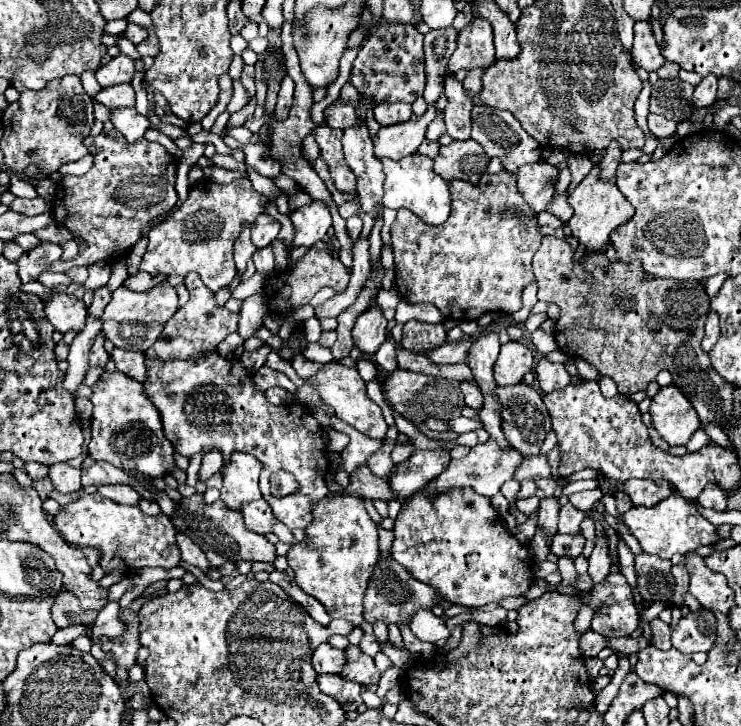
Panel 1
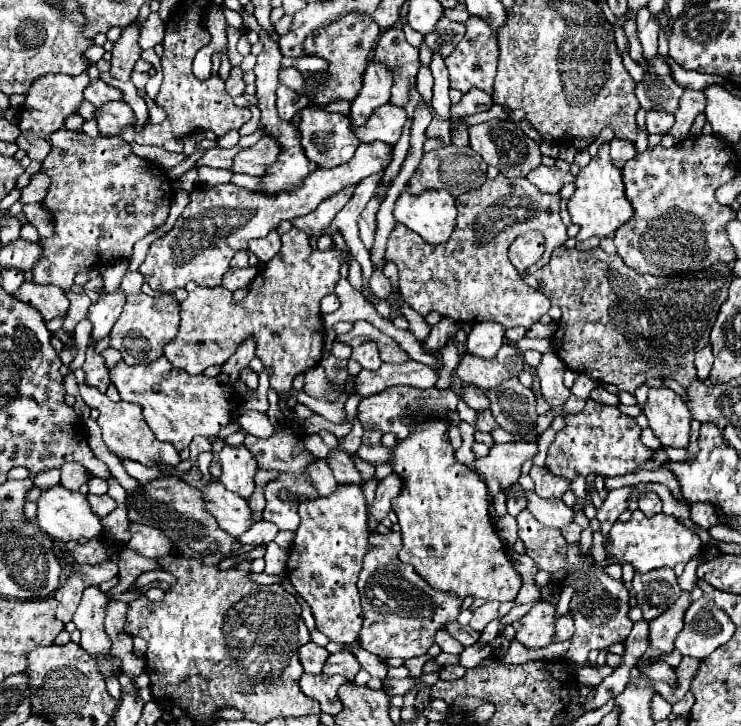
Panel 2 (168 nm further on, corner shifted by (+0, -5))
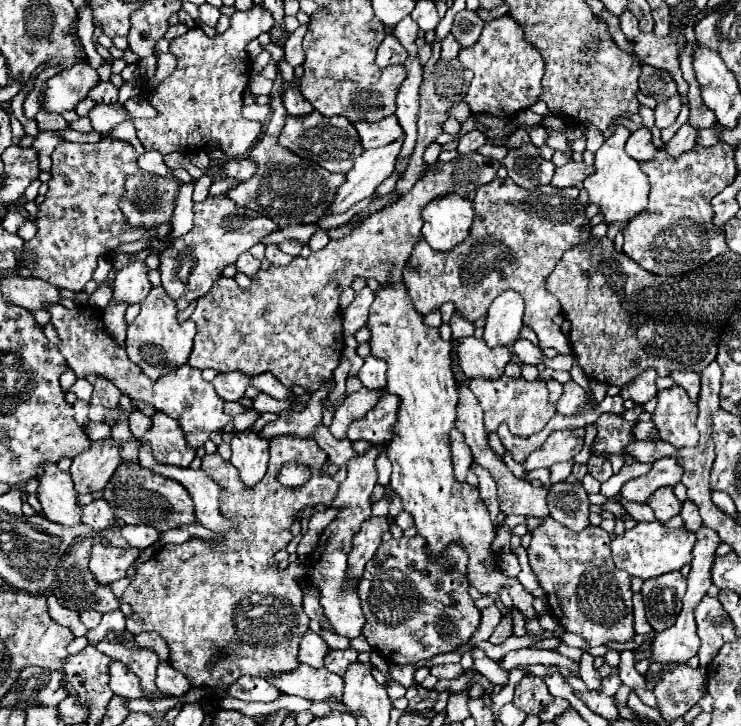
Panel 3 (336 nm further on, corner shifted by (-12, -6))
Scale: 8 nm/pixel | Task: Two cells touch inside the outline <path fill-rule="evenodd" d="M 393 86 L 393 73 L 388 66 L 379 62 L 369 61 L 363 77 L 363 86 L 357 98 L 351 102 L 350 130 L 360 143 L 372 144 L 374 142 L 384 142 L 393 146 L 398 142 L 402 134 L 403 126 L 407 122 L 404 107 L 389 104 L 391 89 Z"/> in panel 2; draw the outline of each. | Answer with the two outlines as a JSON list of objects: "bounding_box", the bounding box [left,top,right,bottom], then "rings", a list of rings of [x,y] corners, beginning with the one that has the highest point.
[{"bounding_box":[350,60,392,125],"rings":[[[370,60],[364,73],[363,86],[357,98],[351,102],[350,124],[364,125],[375,108],[389,103],[392,86],[392,70],[386,65]]]},{"bounding_box":[349,103,407,146],"rings":[[[386,103],[375,108],[374,113],[370,114],[364,125],[350,124],[349,128],[360,143],[384,142],[384,144],[393,146],[398,142],[403,126],[407,122],[407,114],[404,110],[404,107]]]}]

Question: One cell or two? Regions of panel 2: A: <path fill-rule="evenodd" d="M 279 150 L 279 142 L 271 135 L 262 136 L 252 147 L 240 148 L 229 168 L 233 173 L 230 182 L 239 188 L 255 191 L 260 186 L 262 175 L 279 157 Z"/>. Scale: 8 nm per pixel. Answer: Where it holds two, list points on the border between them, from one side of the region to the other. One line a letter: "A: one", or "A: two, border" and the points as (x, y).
A: two, border (233, 174), (246, 173), (260, 177)

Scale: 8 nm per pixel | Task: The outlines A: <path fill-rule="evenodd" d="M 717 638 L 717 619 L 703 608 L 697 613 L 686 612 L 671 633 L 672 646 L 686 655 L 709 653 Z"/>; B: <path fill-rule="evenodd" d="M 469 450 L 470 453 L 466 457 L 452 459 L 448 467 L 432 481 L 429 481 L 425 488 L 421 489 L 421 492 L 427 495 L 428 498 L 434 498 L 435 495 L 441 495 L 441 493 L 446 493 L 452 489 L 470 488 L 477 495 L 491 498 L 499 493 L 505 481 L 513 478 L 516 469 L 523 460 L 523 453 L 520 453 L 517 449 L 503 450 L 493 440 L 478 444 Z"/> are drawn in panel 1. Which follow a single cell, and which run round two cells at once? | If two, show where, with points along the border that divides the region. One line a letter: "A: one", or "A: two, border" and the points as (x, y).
A: one
B: one

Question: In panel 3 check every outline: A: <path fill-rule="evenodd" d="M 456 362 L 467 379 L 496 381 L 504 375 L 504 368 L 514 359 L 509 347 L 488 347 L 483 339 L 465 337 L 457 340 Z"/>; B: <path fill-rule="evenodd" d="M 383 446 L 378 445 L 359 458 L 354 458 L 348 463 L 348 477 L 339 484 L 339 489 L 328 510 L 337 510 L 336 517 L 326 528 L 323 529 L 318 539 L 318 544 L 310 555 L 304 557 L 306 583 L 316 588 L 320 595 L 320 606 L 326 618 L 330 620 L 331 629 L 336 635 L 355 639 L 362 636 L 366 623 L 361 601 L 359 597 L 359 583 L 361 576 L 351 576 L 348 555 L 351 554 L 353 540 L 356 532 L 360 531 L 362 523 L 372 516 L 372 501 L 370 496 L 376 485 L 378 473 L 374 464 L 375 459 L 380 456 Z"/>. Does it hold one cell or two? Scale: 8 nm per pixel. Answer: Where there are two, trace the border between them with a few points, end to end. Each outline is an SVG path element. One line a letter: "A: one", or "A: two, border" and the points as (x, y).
A: one
B: one

